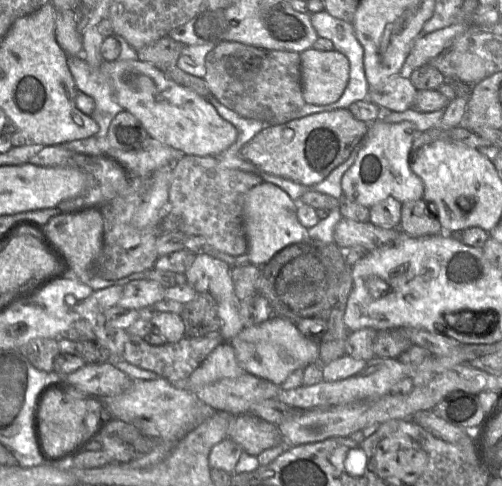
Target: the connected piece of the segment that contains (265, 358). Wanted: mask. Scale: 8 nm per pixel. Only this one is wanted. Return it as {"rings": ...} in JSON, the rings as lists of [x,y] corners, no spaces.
{"rings":[[[277,317],[244,327],[230,342],[237,361],[246,373],[281,385],[297,369],[318,362],[319,343],[305,337],[295,322]]]}

